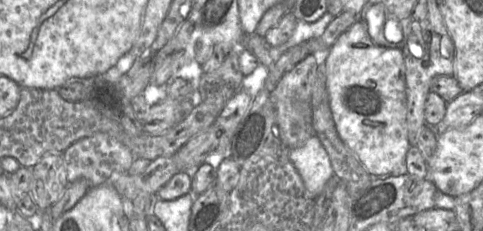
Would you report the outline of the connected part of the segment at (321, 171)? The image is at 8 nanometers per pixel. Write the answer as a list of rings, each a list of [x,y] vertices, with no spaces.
[[[316,135],[301,147],[290,149],[288,159],[301,176],[309,195],[315,199],[334,175],[329,155]]]

